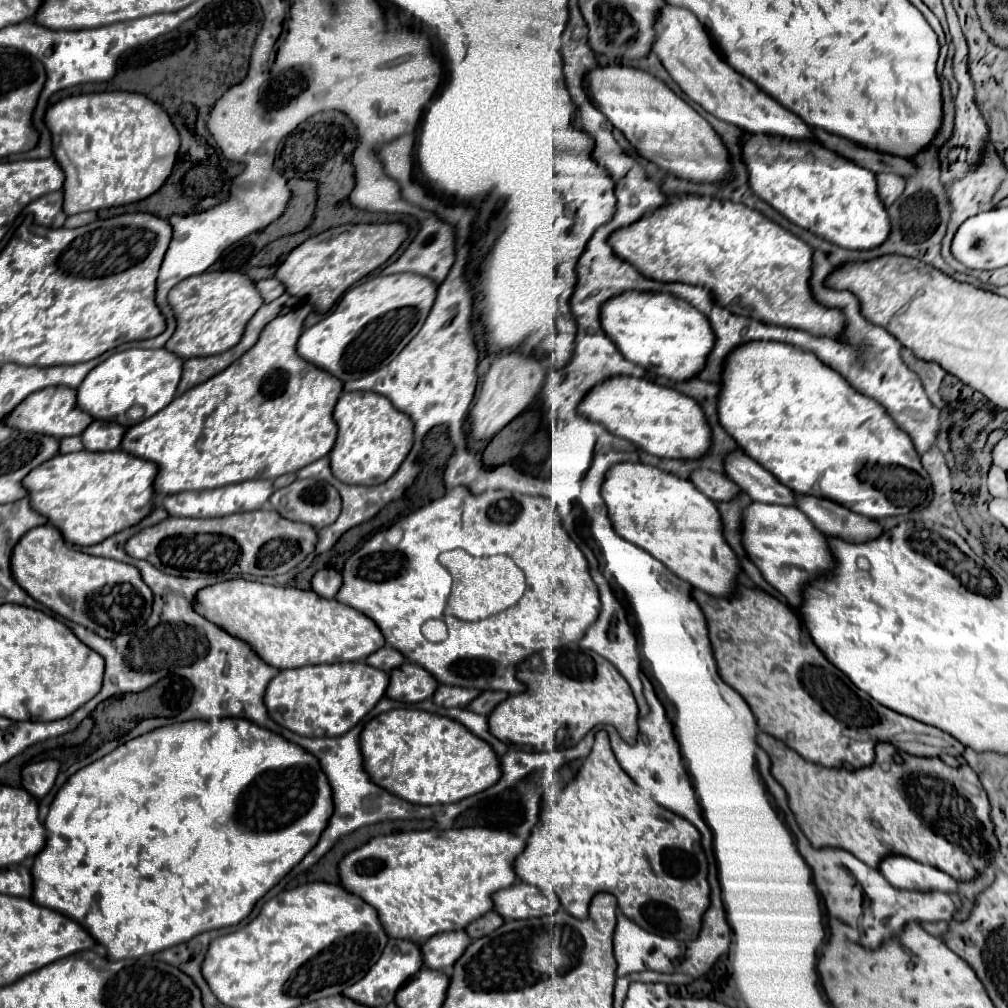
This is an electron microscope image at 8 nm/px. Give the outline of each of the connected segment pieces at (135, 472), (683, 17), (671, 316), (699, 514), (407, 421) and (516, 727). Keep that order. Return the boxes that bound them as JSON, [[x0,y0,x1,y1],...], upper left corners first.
[[22,451,158,547],[652,3,812,139],[600,291,714,381],[602,463,738,597],[330,391,414,485],[488,645,638,751]]

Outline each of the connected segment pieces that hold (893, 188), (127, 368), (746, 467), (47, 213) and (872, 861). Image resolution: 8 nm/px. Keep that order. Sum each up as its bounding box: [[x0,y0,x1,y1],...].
[[876,173,904,207],[76,349,184,425],[724,449,794,505],[26,191,66,227],[770,741,998,881]]

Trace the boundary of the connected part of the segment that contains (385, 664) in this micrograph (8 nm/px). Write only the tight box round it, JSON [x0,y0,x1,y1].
[366,645,404,671]

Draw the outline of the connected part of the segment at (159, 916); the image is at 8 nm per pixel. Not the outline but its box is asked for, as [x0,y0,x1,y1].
[32,719,332,959]

